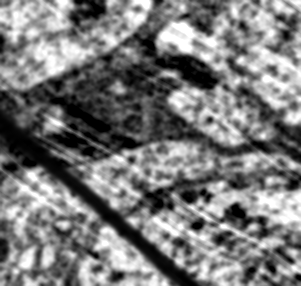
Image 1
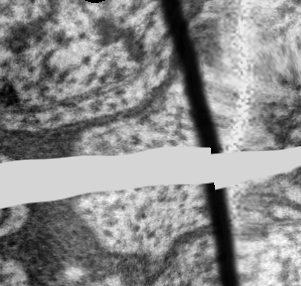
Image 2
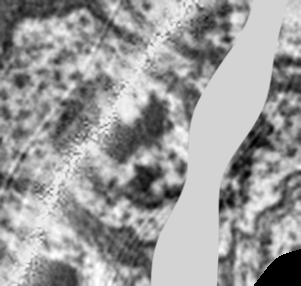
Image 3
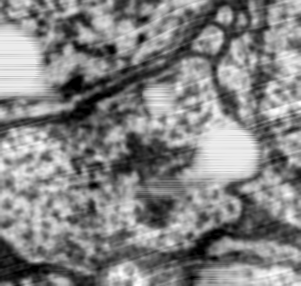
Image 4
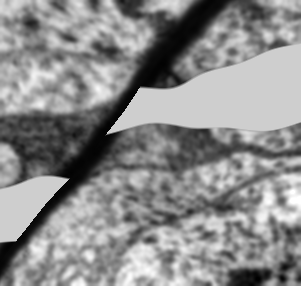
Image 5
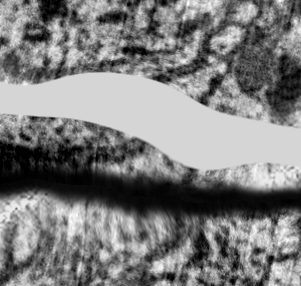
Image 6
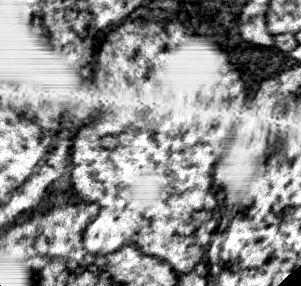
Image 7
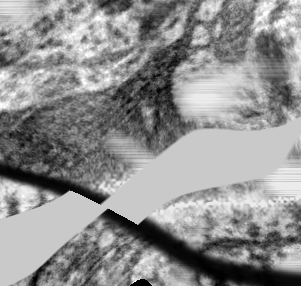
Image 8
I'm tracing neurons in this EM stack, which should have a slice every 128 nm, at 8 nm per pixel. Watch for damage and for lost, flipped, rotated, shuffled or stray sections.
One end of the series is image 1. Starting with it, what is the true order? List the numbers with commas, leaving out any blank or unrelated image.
1, 5, 8, 6, 2, 7, 4, 3

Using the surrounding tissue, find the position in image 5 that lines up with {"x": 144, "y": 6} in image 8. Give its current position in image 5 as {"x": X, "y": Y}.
{"x": 158, "y": 13}

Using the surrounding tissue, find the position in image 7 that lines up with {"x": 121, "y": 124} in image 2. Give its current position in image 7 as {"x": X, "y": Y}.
{"x": 223, "y": 144}

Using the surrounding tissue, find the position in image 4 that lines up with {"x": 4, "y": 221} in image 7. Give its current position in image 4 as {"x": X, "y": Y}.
{"x": 299, "y": 242}

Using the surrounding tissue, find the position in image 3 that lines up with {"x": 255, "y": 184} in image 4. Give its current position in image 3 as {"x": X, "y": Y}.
{"x": 239, "y": 235}

